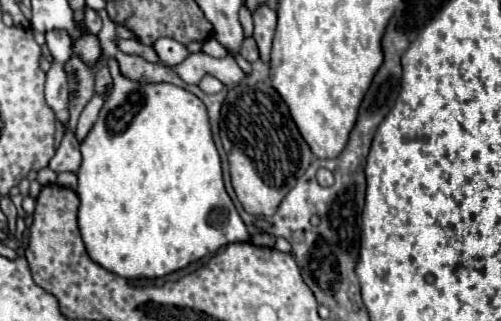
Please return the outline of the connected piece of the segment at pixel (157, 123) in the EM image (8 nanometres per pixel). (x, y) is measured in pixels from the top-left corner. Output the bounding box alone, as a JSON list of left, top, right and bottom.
[77,61,249,279]

